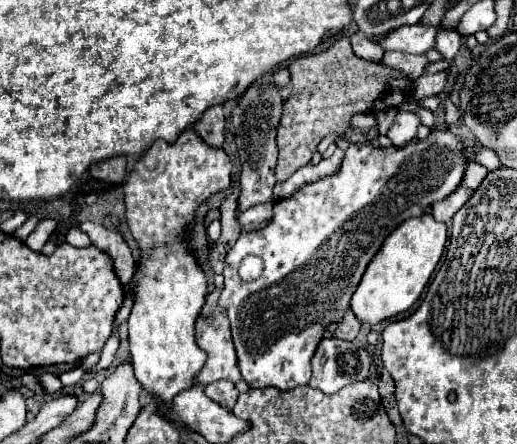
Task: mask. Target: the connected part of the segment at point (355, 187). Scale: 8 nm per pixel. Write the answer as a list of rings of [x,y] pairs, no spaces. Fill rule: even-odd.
[[[448,129],[446,131],[432,131],[424,141],[412,141],[408,143],[408,147],[374,147],[374,145],[350,145],[346,149],[346,157],[340,165],[340,169],[330,175],[330,177],[324,177],[316,183],[310,183],[310,185],[304,185],[300,187],[292,197],[286,197],[286,199],[280,199],[274,203],[274,215],[272,219],[268,221],[266,227],[258,229],[258,231],[250,231],[250,233],[242,233],[236,241],[236,245],[228,251],[226,259],[224,259],[224,271],[222,271],[222,277],[224,277],[224,287],[222,287],[222,295],[220,295],[220,301],[218,301],[218,307],[228,315],[228,321],[230,321],[230,329],[232,329],[232,339],[234,339],[234,345],[236,345],[236,353],[238,353],[238,365],[240,365],[240,373],[242,373],[242,379],[250,385],[250,387],[276,387],[280,391],[290,391],[290,389],[296,389],[300,385],[308,385],[310,381],[310,375],[312,375],[312,367],[310,367],[310,361],[312,361],[312,353],[316,353],[316,345],[320,345],[320,339],[324,337],[324,331],[330,323],[338,323],[346,309],[350,307],[350,299],[368,267],[368,263],[372,261],[372,257],[378,253],[378,249],[382,247],[382,243],[386,241],[386,237],[398,227],[402,225],[406,219],[410,217],[420,217],[422,213],[426,213],[430,209],[430,205],[434,201],[440,201],[444,197],[448,197],[460,183],[462,175],[464,175],[464,165],[466,161],[472,157],[472,151],[466,147],[466,143],[462,143],[460,137],[456,137],[454,133],[450,133]],[[246,255],[258,255],[262,261],[264,261],[264,273],[260,275],[260,279],[252,281],[252,283],[244,283],[240,281],[238,277],[238,265],[240,261],[246,257]]]

